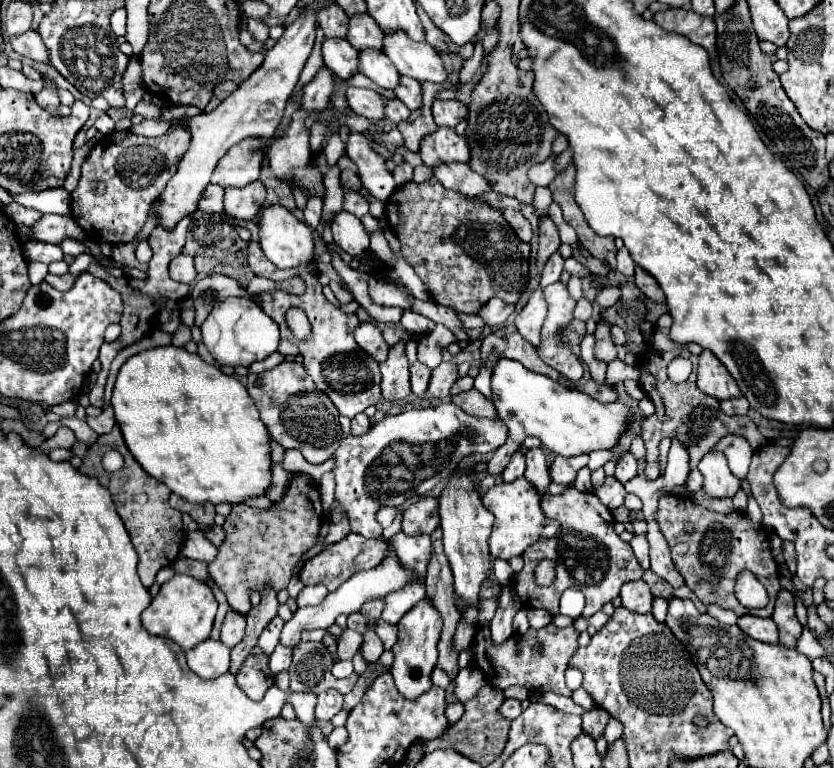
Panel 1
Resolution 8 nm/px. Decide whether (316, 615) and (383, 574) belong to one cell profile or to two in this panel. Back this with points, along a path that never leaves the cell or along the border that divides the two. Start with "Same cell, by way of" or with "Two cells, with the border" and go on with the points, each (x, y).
Same cell, by way of (349, 595)

